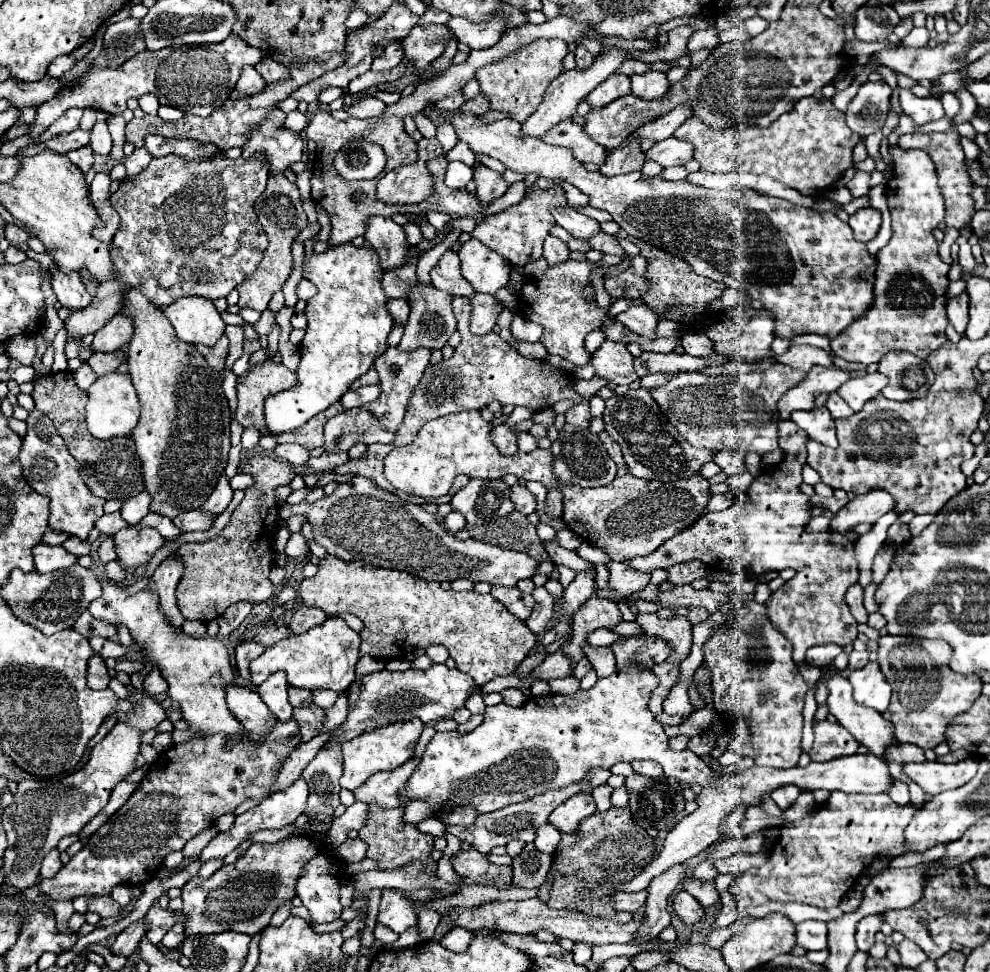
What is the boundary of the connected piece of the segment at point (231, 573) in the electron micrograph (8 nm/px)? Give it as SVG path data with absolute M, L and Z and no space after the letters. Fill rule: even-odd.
M264 452L248 458L240 466L240 472L252 474L256 482L246 490L244 500L232 512L226 528L212 540L182 544L178 550L184 562L184 574L180 578L176 598L186 620L210 622L222 616L226 608L236 602L260 604L266 602L276 590L276 586L268 580L268 574L274 568L274 538L280 528L274 490L280 484L290 484L296 472L288 466L288 462L280 462Z

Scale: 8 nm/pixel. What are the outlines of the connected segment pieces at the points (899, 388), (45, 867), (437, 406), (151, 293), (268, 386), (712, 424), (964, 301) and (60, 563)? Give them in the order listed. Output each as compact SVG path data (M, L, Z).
M888 352L878 362L878 372L888 376L888 386L882 394L888 400L912 400L928 392L932 372L924 360L910 352Z
M54 848L54 850L50 850L50 852L44 856L44 860L42 860L42 864L40 864L40 878L52 878L60 868L62 868L60 850Z
M452 296L452 310L458 320L458 332L462 336L462 342L458 344L454 356L446 362L440 362L438 366L428 366L424 372L424 378L420 380L420 386L416 386L408 412L404 422L400 424L396 432L396 440L388 446L382 444L370 444L368 454L362 460L348 460L346 464L336 468L336 474L360 474L368 480L372 480L376 486L388 492L396 492L394 486L384 478L384 456L390 452L390 448L400 448L412 444L420 428L440 416L464 412L464 410L482 410L486 404L498 400L502 406L512 404L512 406L526 406L530 412L538 412L544 408L552 408L560 400L572 400L574 406L566 410L566 424L578 426L578 428L588 428L592 414L590 414L590 404L586 398L582 398L576 390L574 384L578 382L569 372L560 370L548 364L546 360L528 360L520 356L510 344L500 338L498 334L490 332L488 336L476 336L470 332L470 300L462 296Z
M164 156L164 158L154 158L150 162L150 166L146 170L142 170L138 176L132 176L132 178L124 178L122 184L120 184L120 190L116 194L112 194L112 206L114 210L120 214L120 226L118 226L118 232L114 234L112 238L112 246L110 246L110 256L112 256L112 266L114 266L114 278L110 282L102 282L98 284L98 290L96 290L96 296L92 300L92 304L80 312L74 312L64 324L66 324L66 330L68 330L68 338L76 338L76 336L86 336L86 334L92 334L92 332L98 332L108 320L112 320L124 306L124 296L128 290L136 288L140 290L154 306L166 306L166 304L172 304L174 300L178 300L180 296L206 296L210 300L216 300L216 298L222 298L226 296L228 292L232 292L244 278L248 278L248 274L252 274L258 266L258 262L262 260L264 256L264 250L268 248L268 238L256 218L256 212L254 212L254 202L256 198L264 192L264 186L266 186L266 180L268 180L268 172L270 172L270 164L262 158L236 158L236 160L230 160L226 156L220 156L220 158L212 158L212 160L204 160L204 162L184 162L182 158L176 158L176 156Z
M266 360L264 364L250 368L244 380L238 384L238 410L236 420L248 428L256 428L260 436L272 434L264 424L264 400L280 390L296 386L296 374L282 364Z
M774 362L768 370L756 370L740 376L706 376L700 372L678 372L664 386L650 388L652 398L658 402L666 418L676 430L696 448L718 450L744 450L760 458L778 448L778 408L776 402L784 390L804 380L802 370L794 370Z
M962 292L960 296L952 298L952 302L948 302L948 318L950 318L950 324L956 328L956 332L964 334L968 324L968 294L966 292Z
M38 544L34 548L34 562L38 572L54 572L62 568L70 568L76 564L76 556L70 554L62 546L48 546L48 544Z

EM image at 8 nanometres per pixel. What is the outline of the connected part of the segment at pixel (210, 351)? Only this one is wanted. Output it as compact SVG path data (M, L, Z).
M222 336L216 346L212 348L206 348L204 344L198 344L196 346L200 354L204 354L204 358L208 360L208 364L216 370L216 372L222 372L226 368L226 356L228 356L228 338Z

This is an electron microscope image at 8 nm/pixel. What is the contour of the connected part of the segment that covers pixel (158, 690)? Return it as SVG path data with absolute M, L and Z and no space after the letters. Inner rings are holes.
M154 667L143 682L143 689L152 694L163 694L168 689L165 679L157 679L157 668Z

